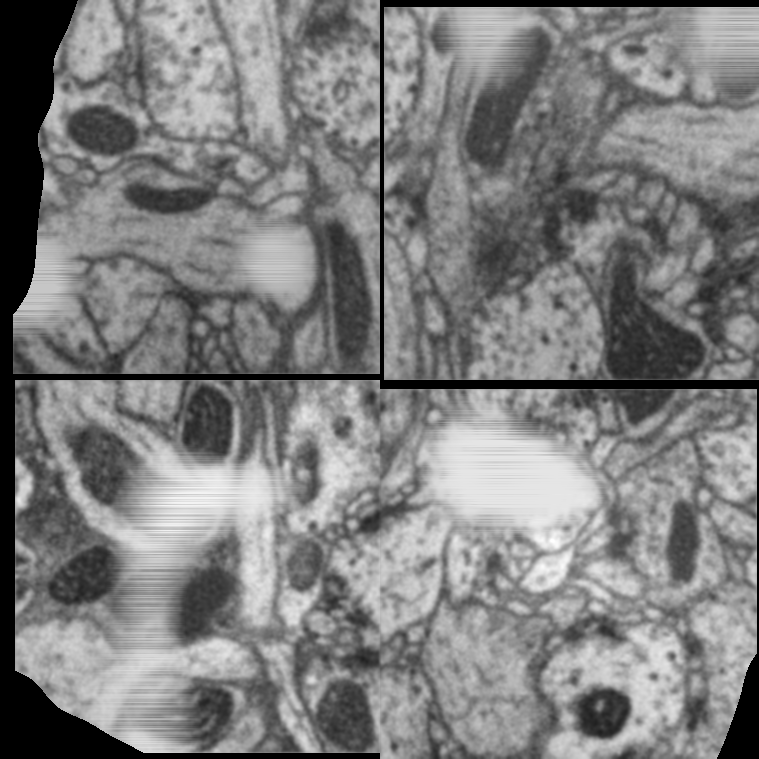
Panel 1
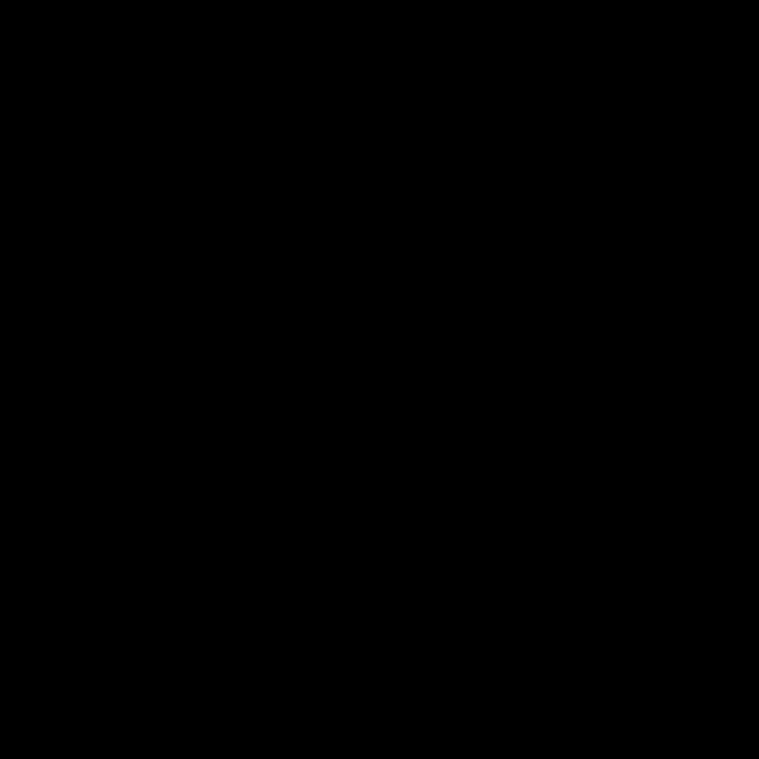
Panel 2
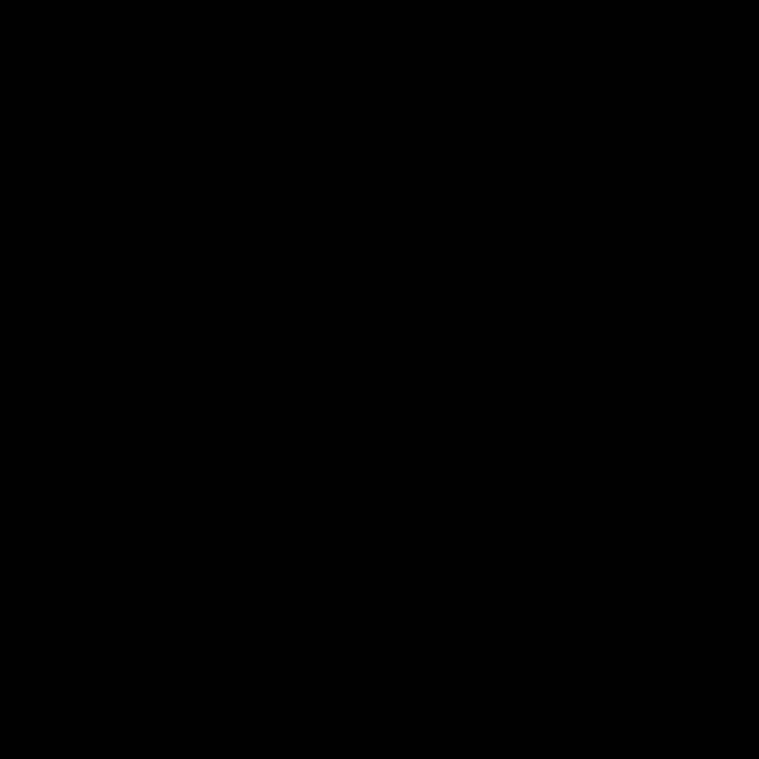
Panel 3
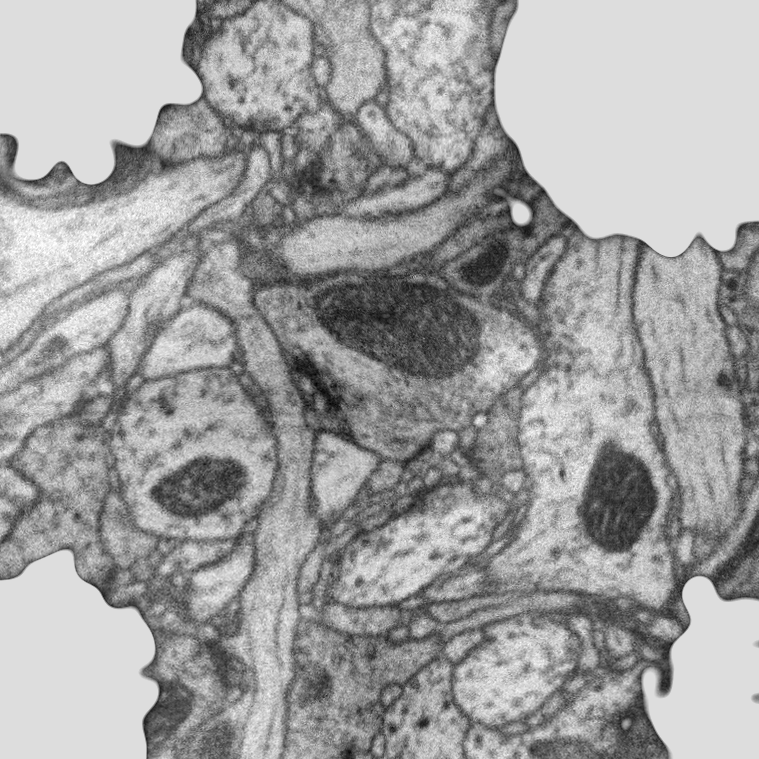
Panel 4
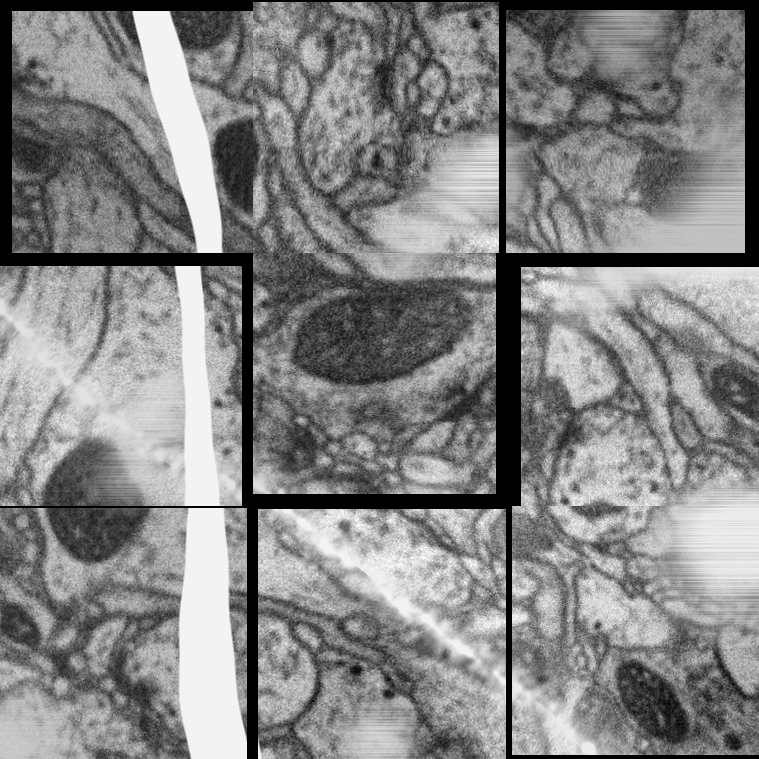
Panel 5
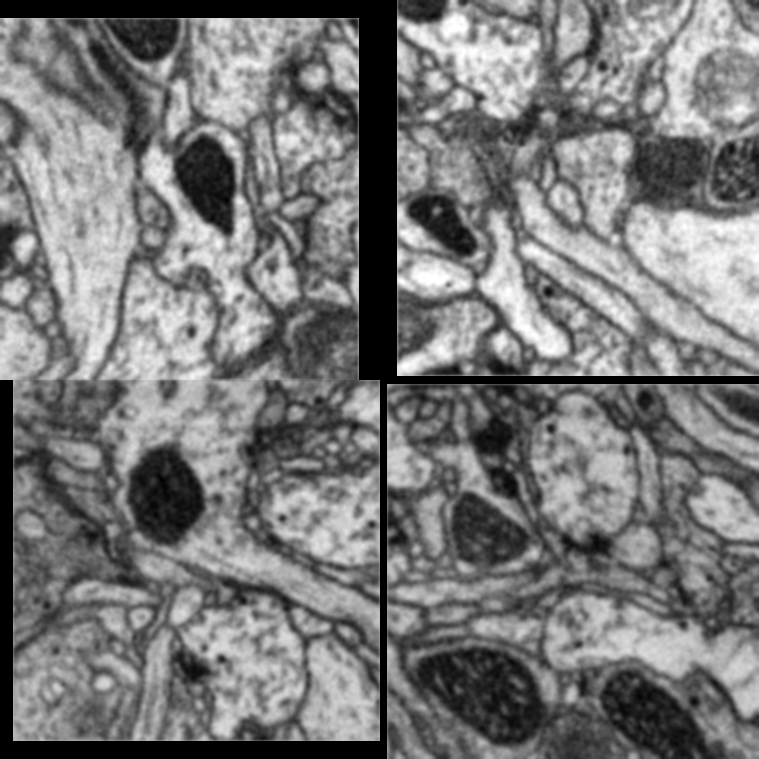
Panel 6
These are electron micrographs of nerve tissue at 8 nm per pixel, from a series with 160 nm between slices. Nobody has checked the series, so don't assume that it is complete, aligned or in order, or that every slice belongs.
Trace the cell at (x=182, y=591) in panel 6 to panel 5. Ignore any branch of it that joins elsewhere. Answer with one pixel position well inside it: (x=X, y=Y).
(x=98, y=650)

